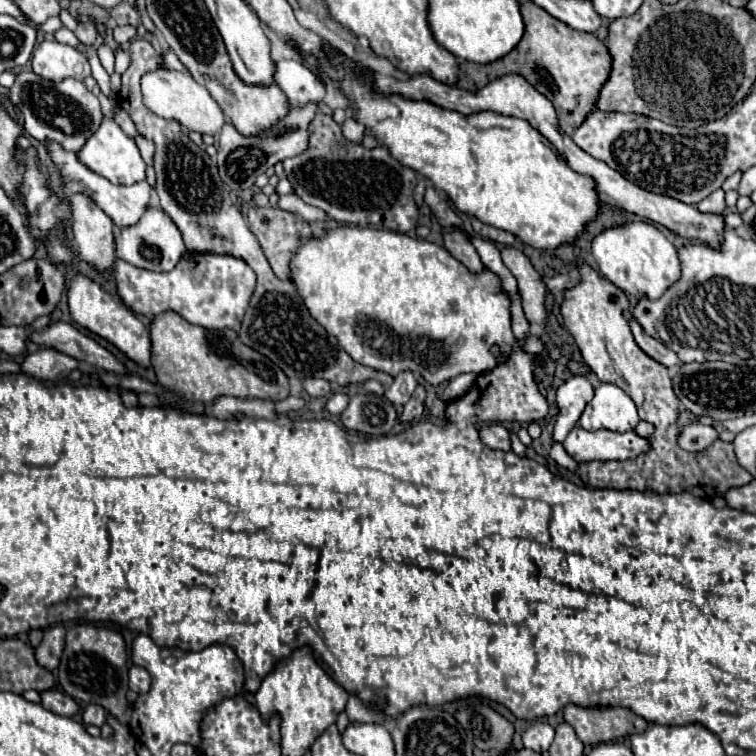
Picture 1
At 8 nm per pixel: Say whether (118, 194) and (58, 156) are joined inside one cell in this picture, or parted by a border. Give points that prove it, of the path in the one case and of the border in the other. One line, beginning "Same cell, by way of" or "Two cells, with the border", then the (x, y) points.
Same cell, by way of (71, 162)

